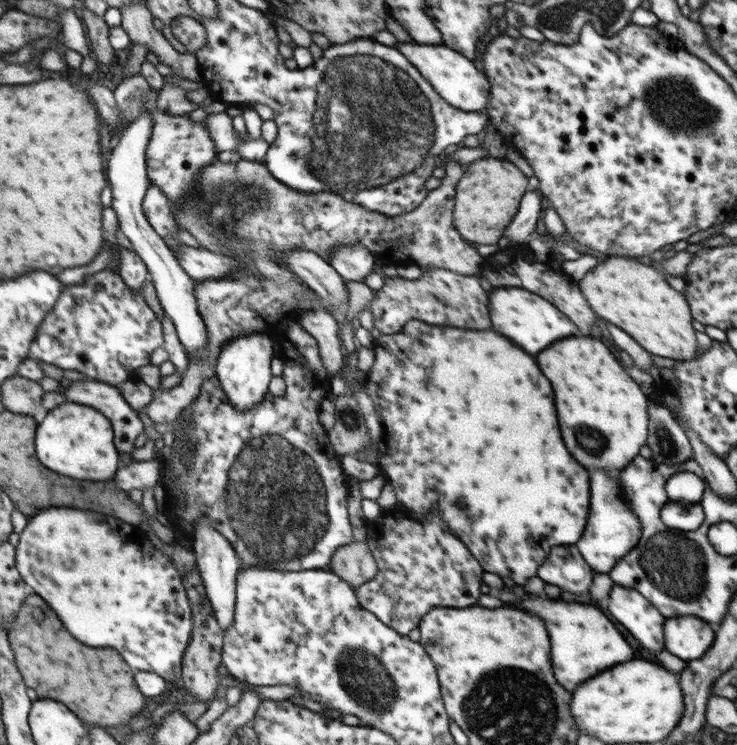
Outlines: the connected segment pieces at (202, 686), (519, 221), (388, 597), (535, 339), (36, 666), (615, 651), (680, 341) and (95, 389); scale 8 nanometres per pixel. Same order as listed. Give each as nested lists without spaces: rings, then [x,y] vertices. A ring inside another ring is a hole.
[[[192,568],[192,573],[182,575],[181,580],[192,608],[192,637],[186,647],[181,663],[181,686],[186,688],[196,700],[210,703],[214,700],[216,689],[219,686],[218,667],[222,665],[224,630],[218,619],[214,617],[214,609],[208,599],[199,569]]]
[[[531,189],[524,194],[520,210],[518,210],[518,214],[514,218],[516,222],[510,224],[510,228],[504,232],[504,236],[514,238],[518,242],[526,242],[526,238],[534,232],[534,226],[538,224],[540,214],[542,214],[541,195],[538,190]]]
[[[401,506],[391,510],[382,509],[376,521],[368,521],[366,542],[376,560],[378,574],[371,581],[358,587],[355,594],[362,607],[398,634],[410,634],[429,610],[436,607],[474,606],[478,604],[478,598],[482,595],[484,570],[466,546],[443,526],[441,520],[436,510],[430,510],[426,514],[414,514],[412,510]]]
[[[498,288],[490,294],[490,318],[492,328],[496,332],[502,332],[504,336],[514,338],[522,350],[528,354],[538,354],[556,340],[580,336],[578,328],[570,318],[566,318],[556,306],[552,306],[548,300],[540,298],[538,294],[532,294],[528,290],[520,288]]]
[[[34,592],[28,593],[27,601],[8,626],[8,638],[12,640],[16,658],[20,658],[18,668],[20,672],[24,670],[22,675],[28,678],[28,687],[34,688],[40,698],[52,698],[72,706],[84,718],[84,726],[110,728],[126,724],[146,702],[144,694],[136,688],[132,668],[116,650],[94,650],[80,644]]]
[[[526,598],[518,602],[518,610],[532,610],[534,614],[540,614],[542,620],[554,622],[548,624],[548,634],[552,642],[552,668],[558,678],[558,682],[574,692],[578,684],[586,682],[588,678],[594,678],[598,672],[604,672],[606,668],[632,660],[634,650],[624,640],[624,636],[616,630],[616,626],[610,622],[606,614],[602,614],[598,608],[584,606],[584,604],[566,604],[566,602],[552,602],[542,598]]]
[[[608,258],[606,262],[594,266],[580,280],[580,290],[598,316],[628,332],[642,348],[654,356],[691,362],[700,348],[686,298],[676,292],[666,282],[664,274],[652,266],[632,258]]]
[[[72,380],[65,381],[62,389],[62,394],[70,398],[72,403],[90,406],[110,418],[120,454],[131,454],[136,448],[134,443],[137,436],[143,432],[144,422],[124,399],[118,387],[102,381]]]

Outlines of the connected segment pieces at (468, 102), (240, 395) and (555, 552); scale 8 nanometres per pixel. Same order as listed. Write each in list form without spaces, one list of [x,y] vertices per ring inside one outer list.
[[[412,42],[407,44],[397,43],[395,47],[405,58],[408,58],[408,61],[415,66],[421,73],[421,76],[426,78],[426,81],[446,102],[448,102],[448,104],[462,111],[486,114],[489,104],[488,100],[490,100],[490,82],[476,61],[470,61],[462,54],[451,50],[451,48],[446,47],[444,44],[420,45],[416,42]]]
[[[264,330],[252,331],[248,335],[240,335],[222,345],[220,355],[216,359],[216,378],[226,393],[230,403],[238,411],[252,409],[254,405],[262,403],[262,399],[269,393],[269,384],[273,374],[271,360],[273,359],[272,336]]]
[[[576,545],[554,546],[546,562],[538,568],[536,576],[548,584],[560,586],[572,594],[586,594],[595,574],[584,561]]]

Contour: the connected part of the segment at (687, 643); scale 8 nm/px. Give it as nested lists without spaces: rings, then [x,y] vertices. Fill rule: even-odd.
[[[682,616],[664,621],[665,649],[686,662],[703,657],[714,639],[715,629],[702,618]]]

